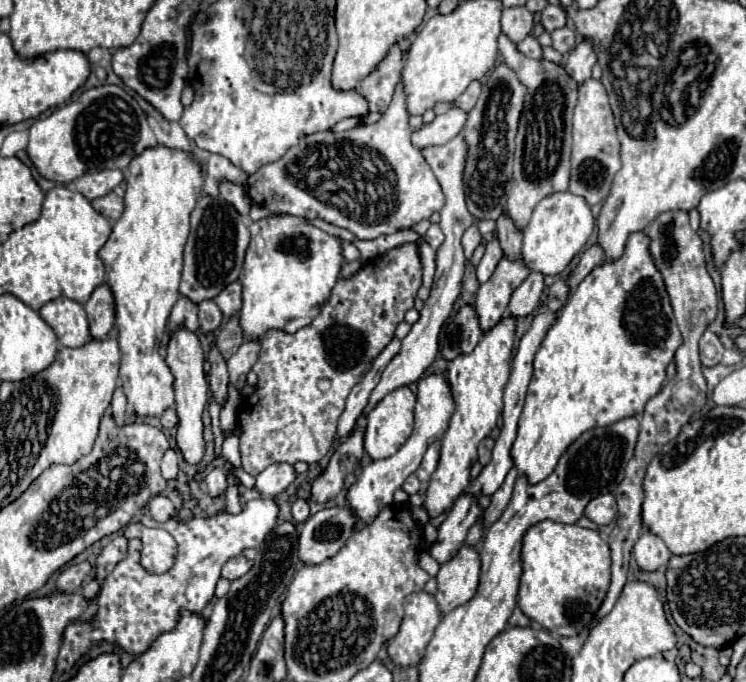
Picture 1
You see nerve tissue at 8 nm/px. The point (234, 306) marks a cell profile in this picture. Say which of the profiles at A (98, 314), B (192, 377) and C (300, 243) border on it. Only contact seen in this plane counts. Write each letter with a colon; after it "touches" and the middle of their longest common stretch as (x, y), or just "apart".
A: apart
B: apart
C: touches (241, 295)

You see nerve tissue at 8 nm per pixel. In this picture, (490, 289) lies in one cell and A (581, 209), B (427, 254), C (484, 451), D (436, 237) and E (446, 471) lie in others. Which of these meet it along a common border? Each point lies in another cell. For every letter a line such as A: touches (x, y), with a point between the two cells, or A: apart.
A: touches (525, 263)
B: apart
C: apart
D: apart
E: touches (496, 322)

